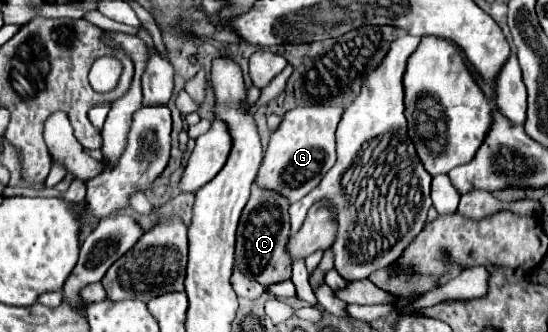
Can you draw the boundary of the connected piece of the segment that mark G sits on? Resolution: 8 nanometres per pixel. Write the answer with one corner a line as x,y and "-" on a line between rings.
300,106
284,114
282,124
270,136
270,144
258,170
258,184
270,188
290,202
306,196
336,162
336,126
344,108
340,106

